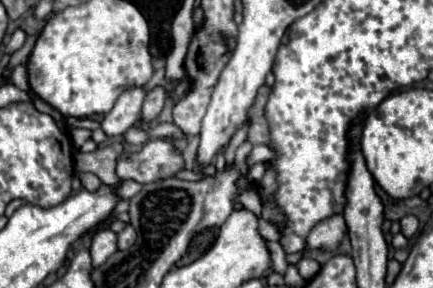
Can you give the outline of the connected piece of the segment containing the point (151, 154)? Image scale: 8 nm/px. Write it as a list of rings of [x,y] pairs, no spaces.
[[[150,140],[140,150],[124,150],[116,164],[116,174],[122,180],[136,180],[142,184],[164,180],[182,170],[182,156],[174,150],[170,140]]]

